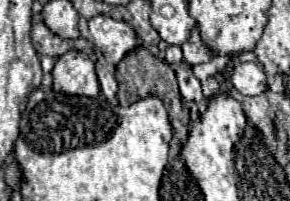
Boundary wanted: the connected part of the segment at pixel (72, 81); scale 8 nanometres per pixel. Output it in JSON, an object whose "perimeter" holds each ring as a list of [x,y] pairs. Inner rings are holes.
{"perimeter":[[[72,49],[66,55],[58,57],[58,63],[52,69],[52,77],[54,77],[54,91],[86,97],[98,97],[100,93],[94,63],[84,51]]]}

